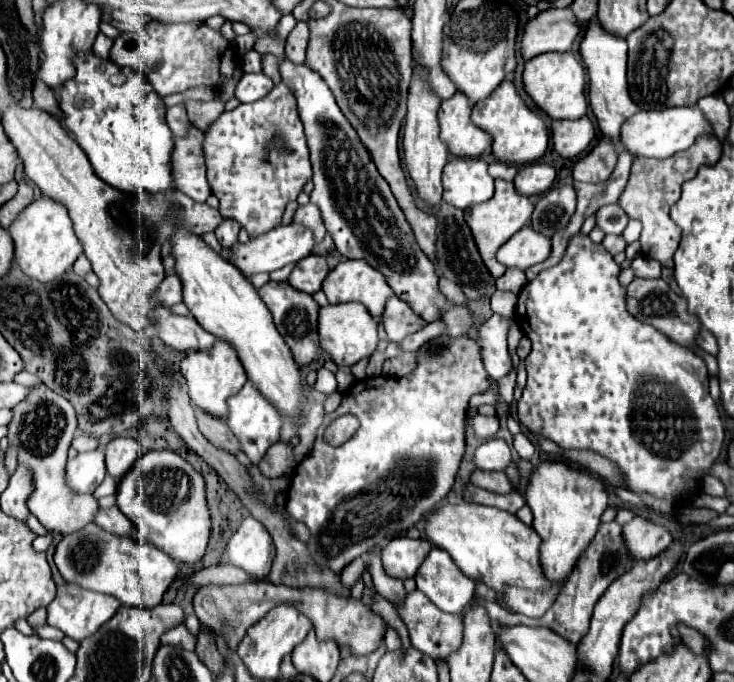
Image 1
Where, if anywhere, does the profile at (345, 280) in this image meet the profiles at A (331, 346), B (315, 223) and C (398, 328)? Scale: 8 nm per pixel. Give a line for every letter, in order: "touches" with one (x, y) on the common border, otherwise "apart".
A: touches (360, 303)
B: apart
C: touches (385, 305)

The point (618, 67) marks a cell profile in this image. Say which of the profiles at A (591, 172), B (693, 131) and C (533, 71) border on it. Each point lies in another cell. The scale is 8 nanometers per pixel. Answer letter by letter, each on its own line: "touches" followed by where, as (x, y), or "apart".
A: touches (611, 140)
B: touches (625, 123)
C: touches (587, 84)

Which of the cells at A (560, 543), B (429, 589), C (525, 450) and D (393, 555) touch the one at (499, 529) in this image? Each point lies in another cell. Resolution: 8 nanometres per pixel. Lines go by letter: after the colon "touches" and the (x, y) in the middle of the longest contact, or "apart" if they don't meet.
A: touches (539, 555)
B: touches (454, 563)
C: apart
D: touches (430, 542)

